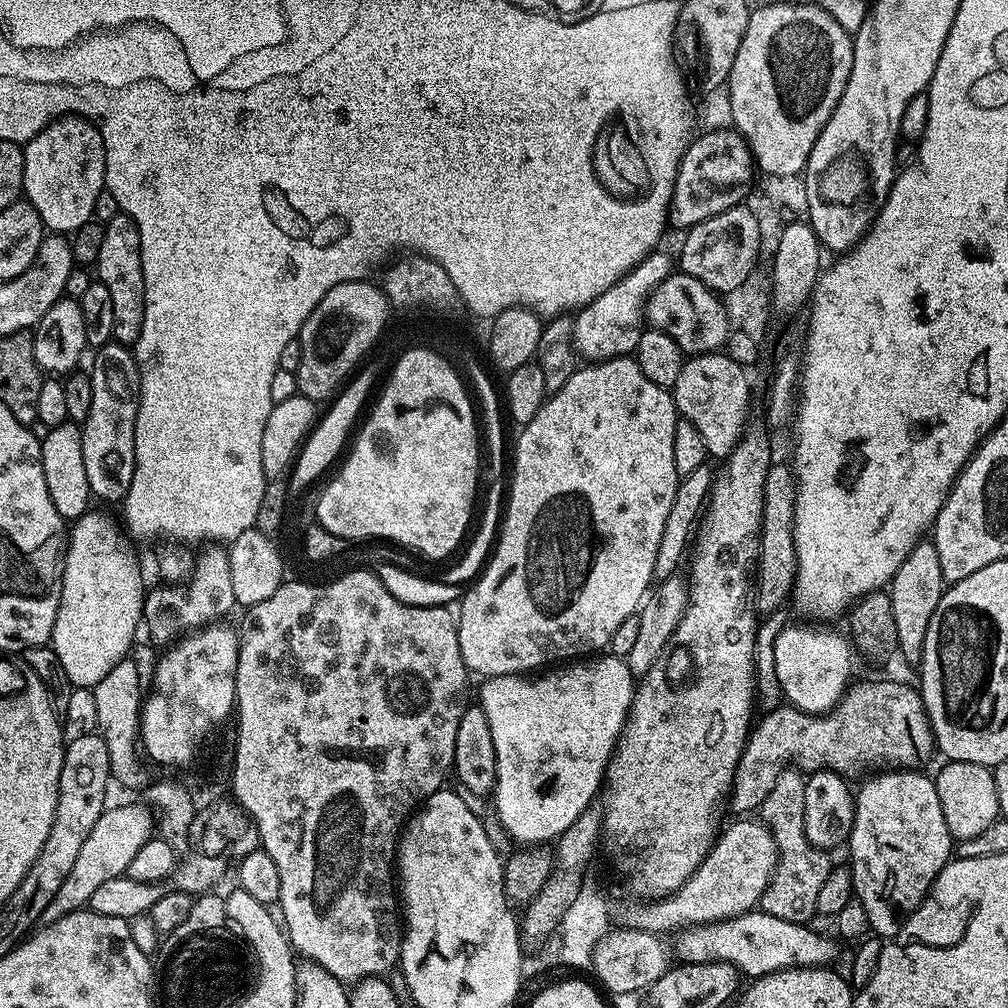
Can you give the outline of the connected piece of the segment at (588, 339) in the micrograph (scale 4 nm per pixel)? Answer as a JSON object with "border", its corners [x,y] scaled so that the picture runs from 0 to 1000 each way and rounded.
{"border":[[[647,249],[637,260],[630,262],[609,284],[605,284],[601,292],[593,292],[593,296],[589,296],[570,311],[568,323],[571,346],[580,358],[607,357],[611,353],[627,353],[630,350],[635,332],[641,328],[641,303],[644,295],[669,269],[668,255],[666,258],[661,251],[655,249]]]}

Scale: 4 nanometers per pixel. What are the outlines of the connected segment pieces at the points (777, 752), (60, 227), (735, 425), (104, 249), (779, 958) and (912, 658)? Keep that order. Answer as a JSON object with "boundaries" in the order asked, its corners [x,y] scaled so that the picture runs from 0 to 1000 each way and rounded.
{"boundaries":[[[[861,675],[858,679],[851,680],[848,678],[833,693],[832,698],[817,709],[806,709],[785,700],[767,701],[762,708],[763,710],[755,718],[753,715],[745,725],[726,773],[724,794],[726,790],[726,802],[734,812],[753,803],[760,788],[764,788],[770,773],[783,760],[795,760],[804,768],[813,763],[825,763],[838,772],[846,772],[845,770],[851,769],[852,766],[860,767],[864,758],[909,764],[917,760],[913,758],[919,757],[925,746],[927,750],[930,745],[929,732],[925,728],[925,721],[917,703],[917,693],[906,680],[904,683],[893,675]]],[[[63,113],[52,120],[48,126],[41,129],[36,136],[27,143],[23,144],[24,148],[24,189],[28,201],[34,204],[34,208],[38,208],[38,212],[42,216],[45,227],[52,232],[74,232],[80,224],[92,217],[91,209],[93,208],[93,200],[97,200],[97,192],[104,189],[103,181],[103,142],[99,136],[98,129],[95,128],[92,120],[74,113]]],[[[717,348],[696,349],[687,351],[680,356],[677,371],[673,371],[673,379],[665,386],[667,398],[671,401],[671,408],[676,414],[685,419],[696,431],[696,438],[700,438],[703,453],[721,454],[732,441],[739,431],[742,421],[742,404],[746,401],[746,385],[742,382],[740,365],[728,358]]],[[[120,212],[102,225],[104,235],[98,245],[93,274],[98,282],[109,288],[113,303],[111,337],[116,341],[131,343],[137,331],[141,331],[141,315],[145,312],[145,280],[141,272],[141,244],[137,224],[130,216]]],[[[753,903],[738,905],[735,909],[730,909],[727,913],[714,913],[711,917],[694,917],[688,921],[685,921],[674,926],[675,929],[675,944],[673,940],[673,948],[678,955],[681,956],[699,956],[700,954],[720,954],[730,959],[731,964],[737,966],[742,970],[749,970],[751,968],[759,968],[765,964],[775,964],[781,960],[816,960],[818,958],[828,957],[829,947],[832,946],[833,940],[821,929],[813,929],[812,926],[806,922],[802,917],[789,917],[788,915],[780,915],[776,911],[768,911],[768,907],[760,907]]],[[[925,538],[909,540],[903,546],[899,558],[895,558],[895,562],[891,562],[887,569],[883,580],[883,590],[887,605],[889,641],[892,650],[897,650],[905,661],[912,660],[913,650],[919,637],[919,621],[923,621],[923,613],[927,613],[927,605],[931,605],[931,597],[935,593],[938,582],[931,546]]]]}

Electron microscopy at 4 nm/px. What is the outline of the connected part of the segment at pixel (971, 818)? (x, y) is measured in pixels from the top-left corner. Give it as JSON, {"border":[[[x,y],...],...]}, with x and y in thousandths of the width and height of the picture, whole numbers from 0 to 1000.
{"border":[[[940,754],[934,760],[933,767],[928,767],[927,773],[931,796],[935,796],[935,812],[938,812],[938,819],[945,834],[967,831],[969,827],[974,827],[974,823],[978,823],[978,819],[993,813],[988,767],[985,763],[970,756]]]}

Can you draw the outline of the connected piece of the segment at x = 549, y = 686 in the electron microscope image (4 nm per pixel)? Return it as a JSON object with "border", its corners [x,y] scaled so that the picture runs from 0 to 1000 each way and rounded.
{"border":[[[591,649],[535,669],[486,671],[477,679],[480,680],[476,683],[474,698],[482,708],[492,749],[492,810],[497,819],[516,836],[513,838],[543,838],[556,830],[573,808],[592,793],[591,785],[594,782],[596,785],[600,777],[607,746],[627,703],[627,666],[623,664],[622,654]]]}

